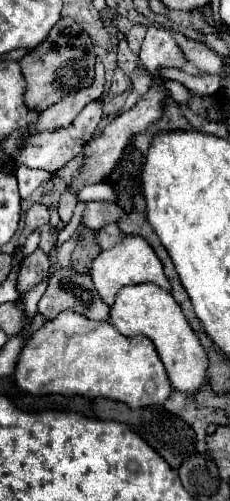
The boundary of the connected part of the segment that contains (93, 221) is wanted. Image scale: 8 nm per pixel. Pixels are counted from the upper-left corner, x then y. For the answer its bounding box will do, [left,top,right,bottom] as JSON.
[82,202,124,230]

